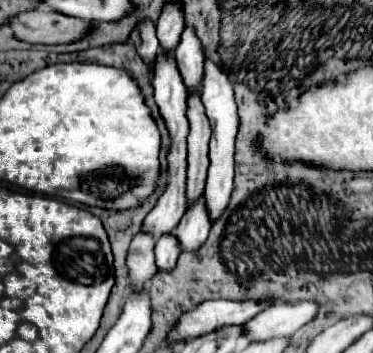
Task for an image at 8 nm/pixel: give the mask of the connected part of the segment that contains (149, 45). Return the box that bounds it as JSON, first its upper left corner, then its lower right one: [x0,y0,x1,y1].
[130,21,158,79]

